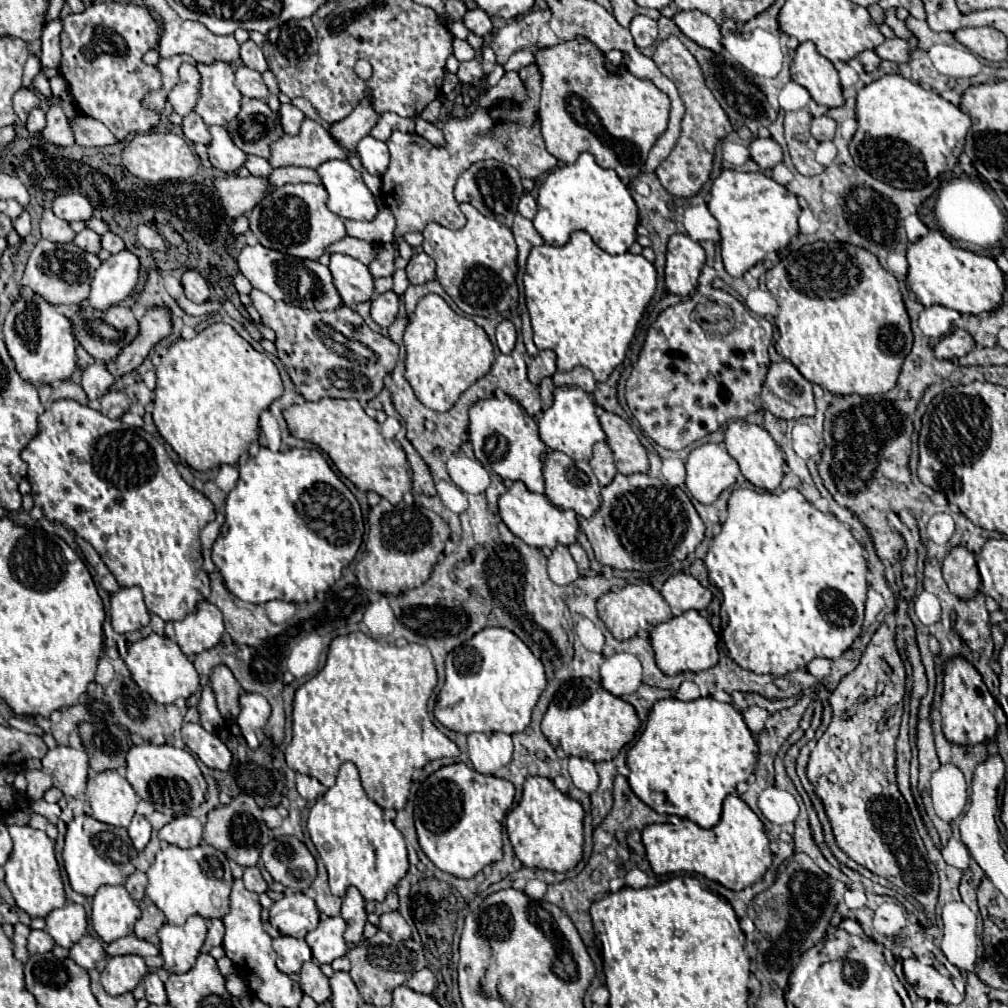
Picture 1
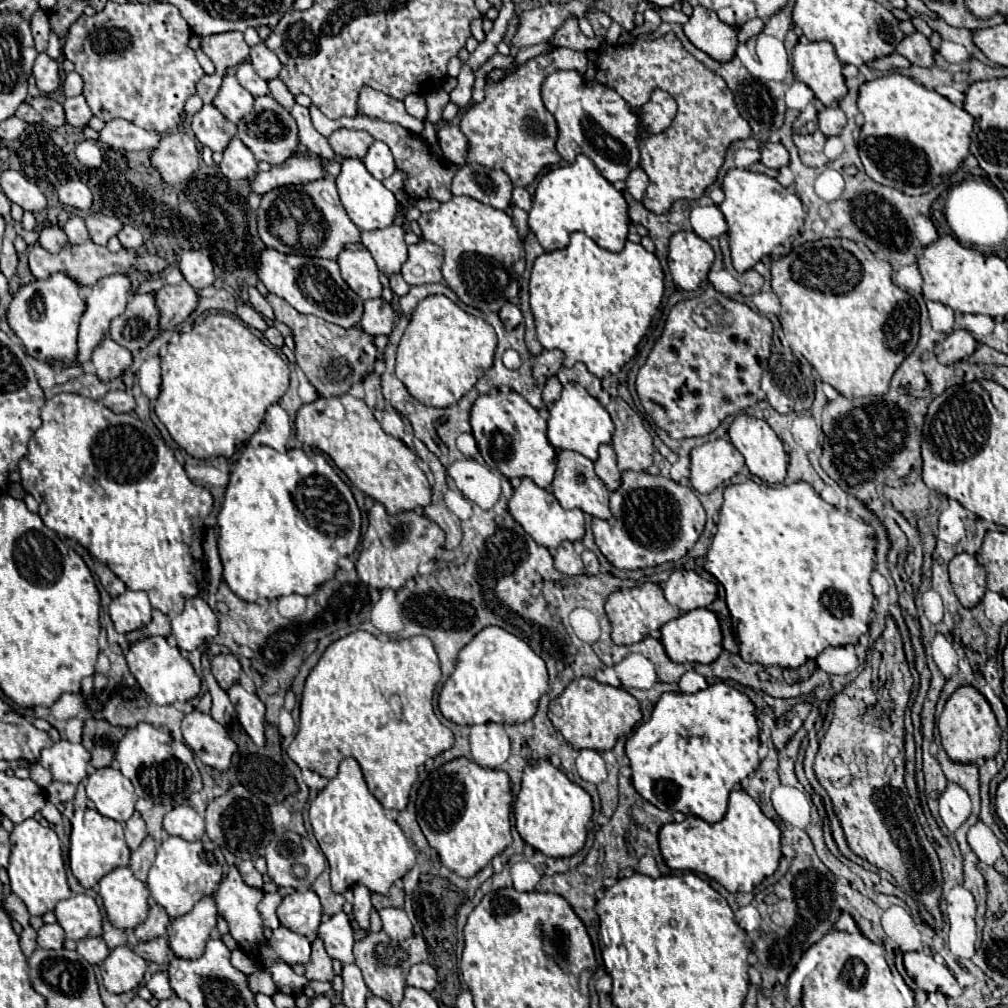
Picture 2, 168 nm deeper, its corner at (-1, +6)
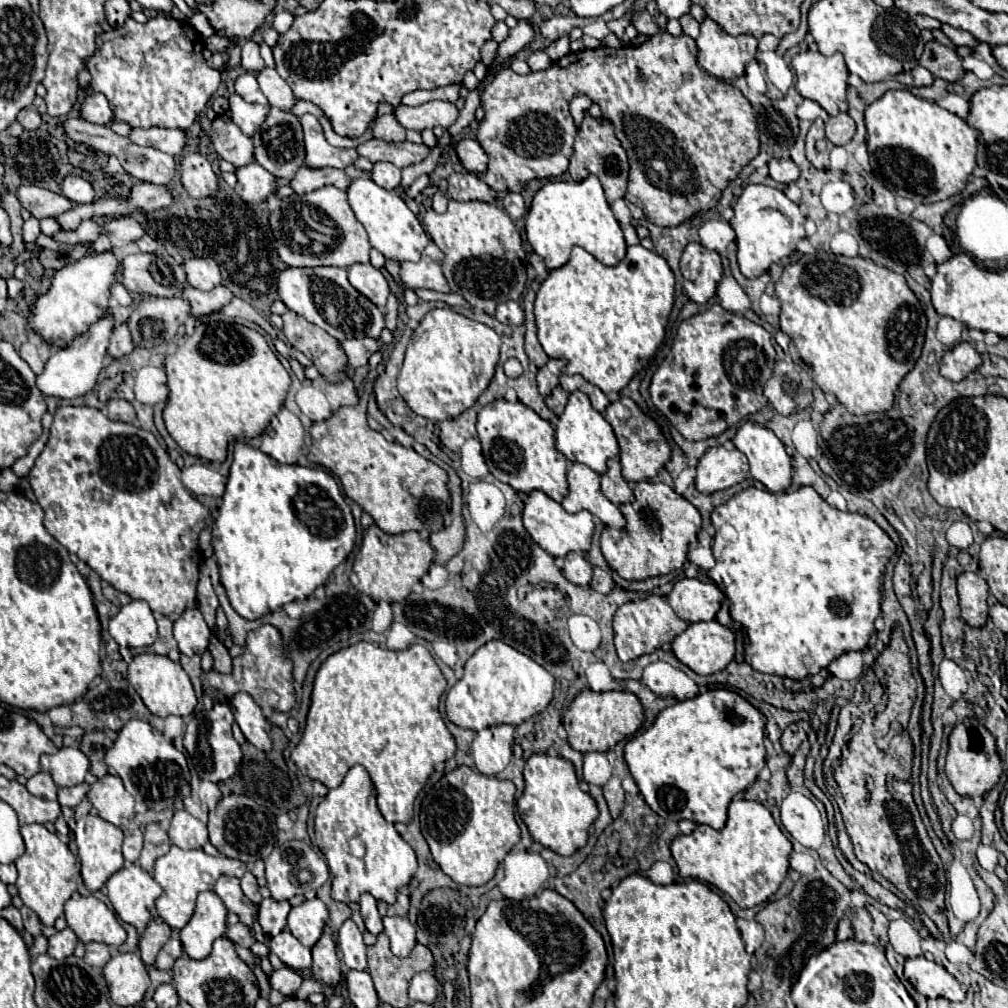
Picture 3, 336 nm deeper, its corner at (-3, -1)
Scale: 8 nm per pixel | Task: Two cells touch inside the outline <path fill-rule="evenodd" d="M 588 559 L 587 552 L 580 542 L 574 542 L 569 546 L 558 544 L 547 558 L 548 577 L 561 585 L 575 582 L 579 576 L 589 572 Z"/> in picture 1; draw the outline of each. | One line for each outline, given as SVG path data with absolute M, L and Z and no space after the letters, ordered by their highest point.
M578 541L573 544L569 544L567 547L569 548L575 564L577 564L579 574L581 574L581 576L586 575L586 573L589 572L589 558L584 547Z
M563 544L552 549L552 554L547 558L547 572L554 583L561 585L575 582L581 576L569 548Z

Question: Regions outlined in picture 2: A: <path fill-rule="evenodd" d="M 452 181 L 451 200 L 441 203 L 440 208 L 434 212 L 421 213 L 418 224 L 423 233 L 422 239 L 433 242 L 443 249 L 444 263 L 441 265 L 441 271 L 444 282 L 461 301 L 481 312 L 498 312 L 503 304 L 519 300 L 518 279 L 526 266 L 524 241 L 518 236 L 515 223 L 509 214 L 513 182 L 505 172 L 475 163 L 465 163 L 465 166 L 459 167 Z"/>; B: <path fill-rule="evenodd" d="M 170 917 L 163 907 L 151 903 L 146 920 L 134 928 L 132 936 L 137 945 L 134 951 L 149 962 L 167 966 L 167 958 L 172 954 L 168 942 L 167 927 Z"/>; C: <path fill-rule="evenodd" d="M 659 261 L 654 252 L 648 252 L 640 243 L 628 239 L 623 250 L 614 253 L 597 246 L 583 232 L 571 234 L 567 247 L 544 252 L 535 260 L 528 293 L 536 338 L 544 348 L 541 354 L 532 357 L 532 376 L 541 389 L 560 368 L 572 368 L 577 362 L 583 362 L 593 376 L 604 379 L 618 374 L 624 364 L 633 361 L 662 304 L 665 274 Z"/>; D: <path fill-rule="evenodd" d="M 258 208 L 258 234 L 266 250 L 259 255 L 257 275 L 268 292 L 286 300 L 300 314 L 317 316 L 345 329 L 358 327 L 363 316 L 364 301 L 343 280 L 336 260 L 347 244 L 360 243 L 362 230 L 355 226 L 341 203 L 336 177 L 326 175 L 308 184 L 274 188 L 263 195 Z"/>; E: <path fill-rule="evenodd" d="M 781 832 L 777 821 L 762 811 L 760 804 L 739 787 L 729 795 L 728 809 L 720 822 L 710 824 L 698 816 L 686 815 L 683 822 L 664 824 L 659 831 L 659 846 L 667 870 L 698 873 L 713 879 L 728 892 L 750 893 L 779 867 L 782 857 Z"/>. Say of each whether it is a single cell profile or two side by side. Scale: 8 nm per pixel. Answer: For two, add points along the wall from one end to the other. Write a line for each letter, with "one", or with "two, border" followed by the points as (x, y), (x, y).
A: two, border (453, 195), (469, 195), (508, 212)
B: two, border (167, 937), (159, 936), (138, 942)
C: two, border (544, 349), (558, 348), (563, 353), (562, 366)
D: two, border (266, 248), (271, 247), (282, 253), (295, 253), (309, 257), (325, 257), (335, 260)
E: one

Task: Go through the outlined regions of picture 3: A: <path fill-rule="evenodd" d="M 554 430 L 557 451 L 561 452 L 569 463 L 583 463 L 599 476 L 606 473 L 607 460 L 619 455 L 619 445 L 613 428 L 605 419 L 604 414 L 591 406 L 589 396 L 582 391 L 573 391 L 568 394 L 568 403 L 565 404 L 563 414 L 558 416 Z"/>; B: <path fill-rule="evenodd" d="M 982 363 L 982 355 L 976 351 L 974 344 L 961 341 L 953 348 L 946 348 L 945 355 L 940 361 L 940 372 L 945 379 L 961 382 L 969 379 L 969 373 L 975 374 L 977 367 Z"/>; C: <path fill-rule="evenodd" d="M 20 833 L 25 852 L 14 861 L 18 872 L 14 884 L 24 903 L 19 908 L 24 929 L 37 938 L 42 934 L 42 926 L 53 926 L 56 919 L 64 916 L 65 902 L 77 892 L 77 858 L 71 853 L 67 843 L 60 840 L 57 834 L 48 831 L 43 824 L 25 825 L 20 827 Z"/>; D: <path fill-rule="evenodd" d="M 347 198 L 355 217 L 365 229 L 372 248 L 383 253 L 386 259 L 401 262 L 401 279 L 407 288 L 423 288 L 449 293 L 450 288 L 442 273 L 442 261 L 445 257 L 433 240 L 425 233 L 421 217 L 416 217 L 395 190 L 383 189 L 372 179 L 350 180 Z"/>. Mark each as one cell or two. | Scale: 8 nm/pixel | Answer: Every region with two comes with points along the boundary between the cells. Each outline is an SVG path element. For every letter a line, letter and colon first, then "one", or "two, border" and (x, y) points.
A: one
B: one
C: two, border (24, 904), (35, 913), (42, 925)
D: two, border (430, 240), (416, 261), (405, 260), (401, 262)

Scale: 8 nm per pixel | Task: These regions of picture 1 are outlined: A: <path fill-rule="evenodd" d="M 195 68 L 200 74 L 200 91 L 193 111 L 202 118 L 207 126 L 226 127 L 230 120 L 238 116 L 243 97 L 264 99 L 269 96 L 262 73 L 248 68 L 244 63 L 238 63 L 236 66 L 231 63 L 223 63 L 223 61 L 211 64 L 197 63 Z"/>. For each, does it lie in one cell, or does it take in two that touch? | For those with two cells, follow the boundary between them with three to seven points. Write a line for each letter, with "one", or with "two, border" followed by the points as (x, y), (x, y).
A: two, border (234, 66), (233, 84), (243, 96)

